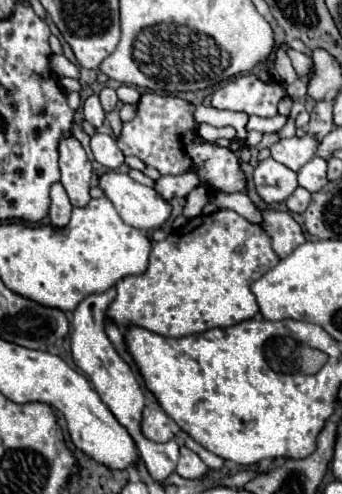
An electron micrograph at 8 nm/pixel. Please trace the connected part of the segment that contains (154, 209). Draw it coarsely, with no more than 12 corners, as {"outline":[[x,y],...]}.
{"outline":[[104,173],[100,187],[122,221],[154,231],[172,215],[156,189],[126,173]]}

